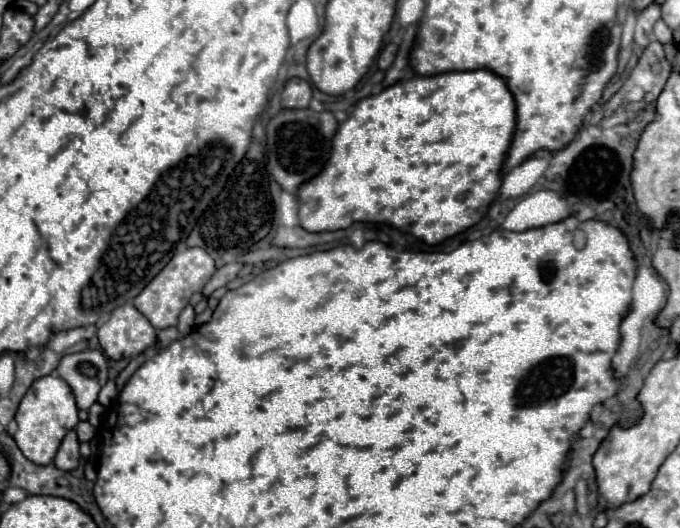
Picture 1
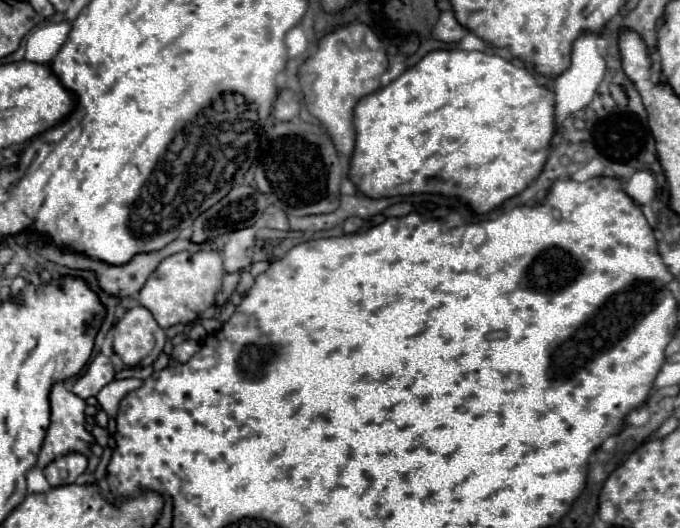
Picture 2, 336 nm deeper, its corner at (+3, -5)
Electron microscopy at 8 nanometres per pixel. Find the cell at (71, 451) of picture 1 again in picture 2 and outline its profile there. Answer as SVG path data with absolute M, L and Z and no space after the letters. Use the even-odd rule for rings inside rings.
M71 452L67 456L61 456L53 460L47 468L43 468L43 474L51 486L63 486L73 484L77 476L81 476L87 468L87 456Z

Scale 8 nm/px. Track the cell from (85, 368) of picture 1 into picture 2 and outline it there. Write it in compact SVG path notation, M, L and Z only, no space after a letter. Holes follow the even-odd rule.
M97 354L95 360L87 366L87 372L83 376L77 378L77 382L73 384L73 392L87 400L89 396L97 396L97 392L115 380L115 370L111 364L111 358L107 358L105 354Z

